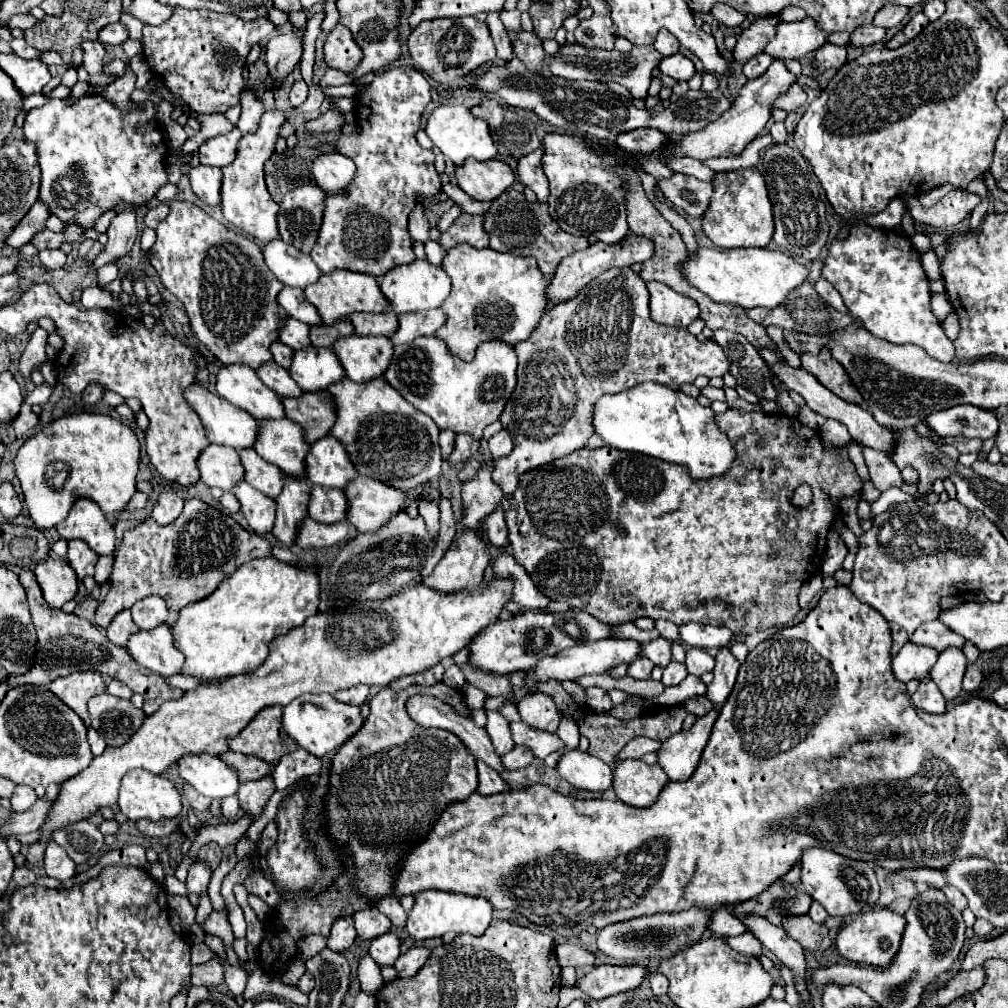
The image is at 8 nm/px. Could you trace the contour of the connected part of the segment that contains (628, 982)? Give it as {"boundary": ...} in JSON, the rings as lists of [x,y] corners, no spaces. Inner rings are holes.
{"boundary":[[[594,966],[584,978],[580,978],[578,988],[594,1000],[608,998],[618,992],[638,988],[644,978],[642,966]]]}

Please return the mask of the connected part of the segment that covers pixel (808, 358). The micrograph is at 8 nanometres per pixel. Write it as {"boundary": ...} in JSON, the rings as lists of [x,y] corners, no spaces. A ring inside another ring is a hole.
{"boundary":[[[824,350],[824,354],[818,354],[818,356],[804,354],[802,368],[808,370],[812,376],[816,376],[820,384],[824,384],[828,390],[832,390],[842,400],[862,404],[862,394],[856,390],[846,370],[840,366],[840,362],[836,362],[828,354],[828,350]]]}

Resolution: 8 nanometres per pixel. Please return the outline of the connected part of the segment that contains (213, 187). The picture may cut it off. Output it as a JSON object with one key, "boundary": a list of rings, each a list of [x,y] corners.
{"boundary":[[[190,166],[188,178],[194,194],[210,206],[220,204],[220,186],[222,186],[222,170],[210,166]]]}

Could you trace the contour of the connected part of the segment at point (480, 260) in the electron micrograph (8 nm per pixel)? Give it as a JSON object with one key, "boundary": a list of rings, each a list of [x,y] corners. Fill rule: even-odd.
{"boundary":[[[458,244],[446,254],[442,268],[452,280],[452,292],[442,304],[448,320],[436,336],[446,340],[452,354],[466,362],[474,358],[480,342],[504,340],[516,344],[530,338],[550,302],[546,294],[550,278],[540,272],[530,256],[522,258],[492,248],[476,250],[470,244]]]}

